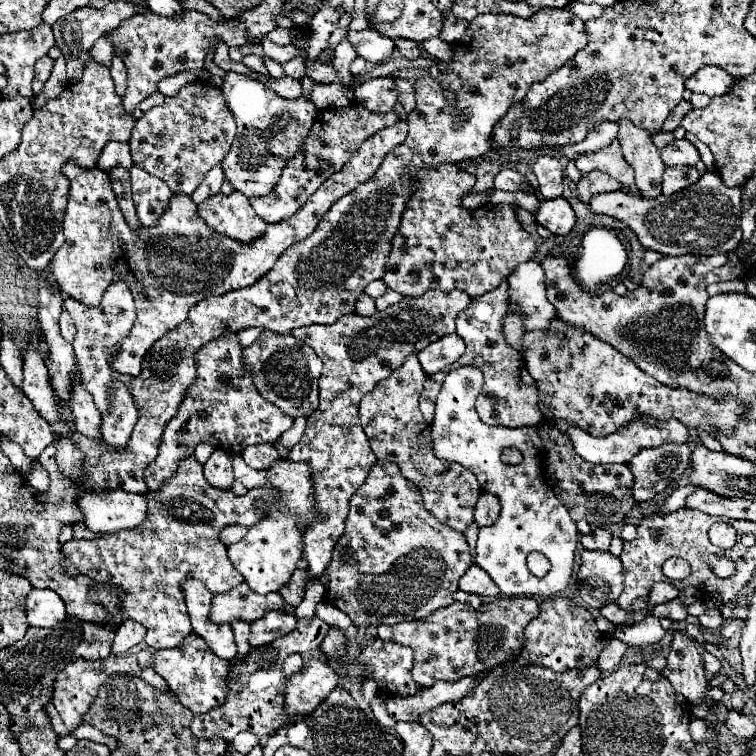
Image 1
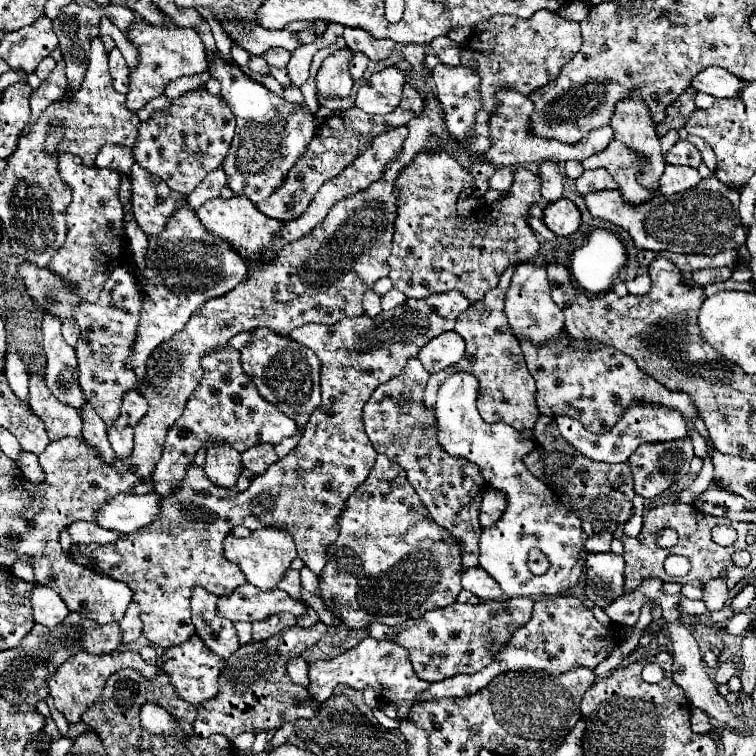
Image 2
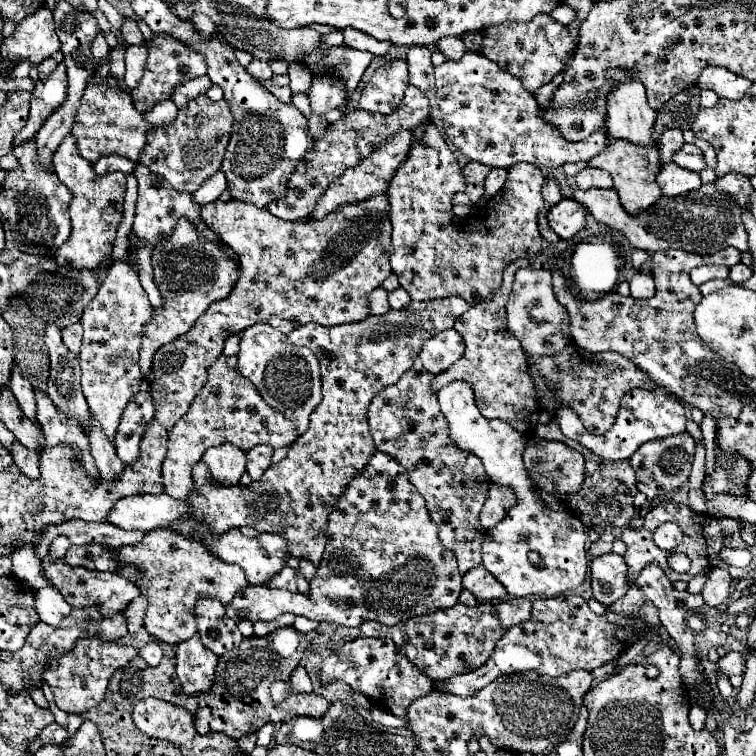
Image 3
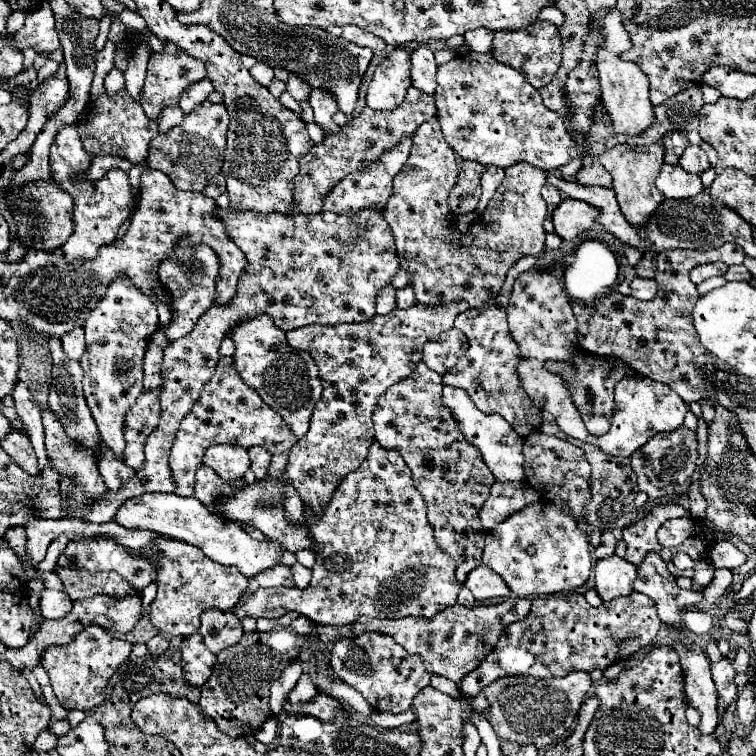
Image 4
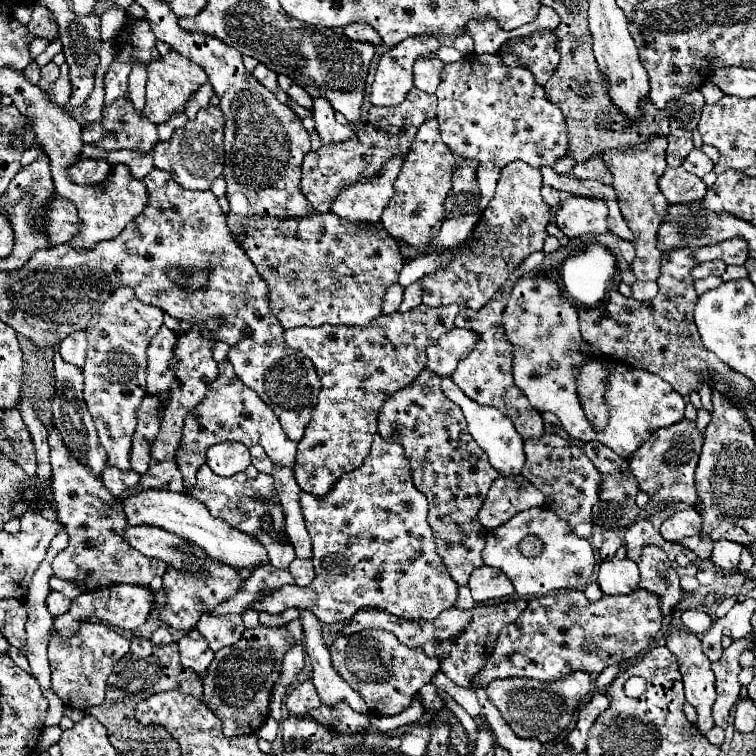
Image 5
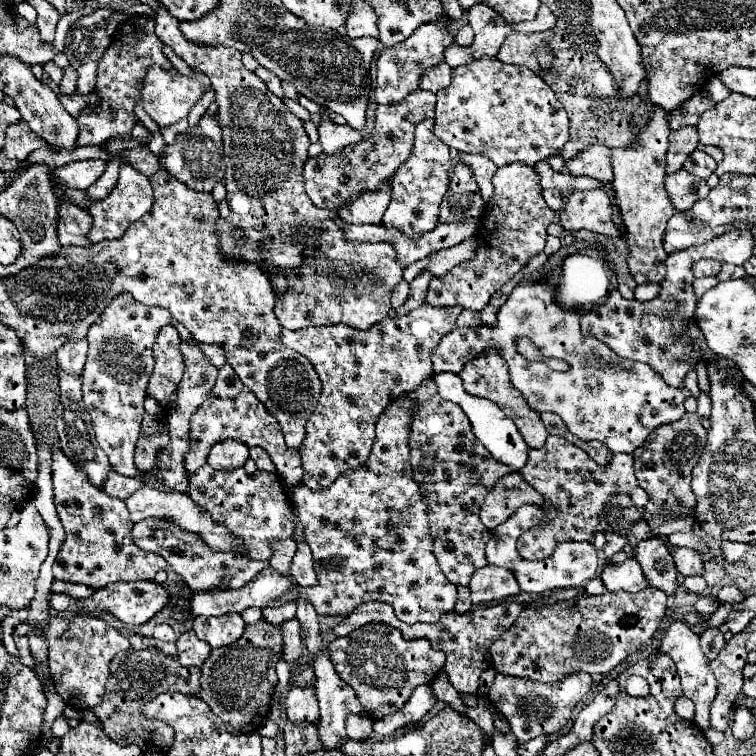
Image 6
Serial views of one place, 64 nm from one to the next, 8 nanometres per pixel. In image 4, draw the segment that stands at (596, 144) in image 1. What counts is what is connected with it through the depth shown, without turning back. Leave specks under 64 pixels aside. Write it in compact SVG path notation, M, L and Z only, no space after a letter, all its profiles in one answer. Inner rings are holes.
M476 52L460 54L450 62L438 66L436 78L438 88L434 98L438 108L438 122L442 126L446 142L464 160L476 160L484 166L494 164L500 168L508 168L518 162L528 162L546 172L554 172L556 168L572 162L574 158L580 158L580 148L576 148L576 142L570 138L568 132L564 132L562 116L542 104L538 90L528 84L524 74L516 72L506 64L500 64L494 56Z

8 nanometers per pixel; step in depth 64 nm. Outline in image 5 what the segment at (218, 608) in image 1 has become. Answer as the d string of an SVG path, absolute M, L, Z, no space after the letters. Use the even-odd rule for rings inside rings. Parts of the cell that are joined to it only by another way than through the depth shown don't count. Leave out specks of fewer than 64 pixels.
M376 434L370 454L358 470L344 474L324 498L302 492L300 504L306 518L308 534L312 538L316 554L314 558L326 558L326 566L324 562L320 564L320 570L316 566L316 578L306 588L284 586L276 592L264 592L264 596L260 596L256 604L252 604L252 610L280 614L288 606L292 606L298 610L310 610L320 622L334 624L348 622L358 610L364 608L388 610L390 614L408 620L434 620L442 610L454 606L458 598L458 584L452 580L452 576L448 576L444 562L440 562L432 528L426 522L426 496L412 484L410 464L400 444L386 442Z

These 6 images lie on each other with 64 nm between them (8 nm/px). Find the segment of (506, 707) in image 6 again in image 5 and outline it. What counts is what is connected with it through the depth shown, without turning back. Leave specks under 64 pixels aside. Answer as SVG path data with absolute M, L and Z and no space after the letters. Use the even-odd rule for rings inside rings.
M572 672L556 682L538 682L532 678L504 678L488 684L488 700L500 710L502 718L510 724L518 738L538 738L540 742L552 742L562 736L570 726L574 712L584 696L590 692L592 680L588 672Z

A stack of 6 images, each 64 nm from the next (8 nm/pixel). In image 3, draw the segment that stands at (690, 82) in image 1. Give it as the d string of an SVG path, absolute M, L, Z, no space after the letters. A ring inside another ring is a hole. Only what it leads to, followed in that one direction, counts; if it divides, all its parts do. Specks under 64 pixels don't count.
M708 66L698 76L696 86L702 88L702 90L716 92L720 98L736 100L736 98L744 96L744 92L752 86L752 82L744 76L732 74L730 70L724 70L724 68L718 68L718 66Z

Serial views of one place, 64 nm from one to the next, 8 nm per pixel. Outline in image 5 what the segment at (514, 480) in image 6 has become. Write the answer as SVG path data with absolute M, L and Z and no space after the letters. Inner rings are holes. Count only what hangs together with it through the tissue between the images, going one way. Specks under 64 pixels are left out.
M522 476L498 478L478 512L478 520L484 528L492 530L532 506L544 506L544 494L536 486Z

